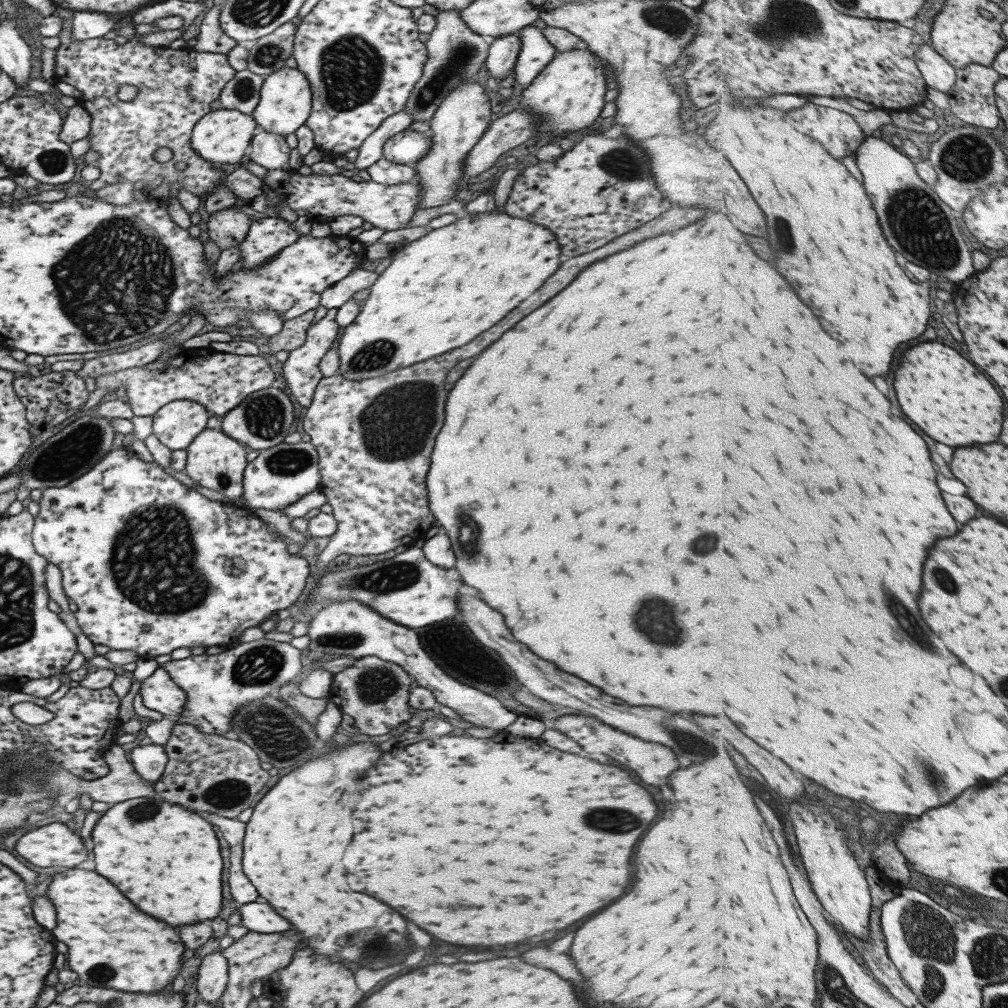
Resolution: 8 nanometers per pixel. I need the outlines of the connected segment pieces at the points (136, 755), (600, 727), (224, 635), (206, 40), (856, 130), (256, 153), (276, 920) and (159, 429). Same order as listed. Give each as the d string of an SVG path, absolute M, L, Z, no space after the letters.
M161 744L139 745L131 751L132 767L146 782L158 782L162 776L168 755Z
M568 716L568 722L560 722L556 724L556 730L560 732L568 732L568 738L576 740L586 752L602 752L602 754L608 754L610 758L618 760L620 764L632 768L642 782L646 784L654 784L654 786L668 786L668 776L680 768L678 760L676 760L676 754L666 748L666 746L660 746L660 744L654 744L654 742L644 742L644 740L638 740L630 734L624 734L624 732L618 732L606 724L600 724L598 720L590 718L590 716Z
M126 447L110 450L90 472L83 473L74 482L62 488L44 488L39 502L40 511L34 518L32 542L35 552L44 556L48 563L60 568L63 577L63 590L72 603L78 606L75 613L80 630L94 644L105 644L112 650L132 650L142 658L154 658L160 654L171 654L176 648L198 648L198 646L226 647L238 639L246 628L261 625L289 606L292 606L302 590L305 579L310 574L308 560L298 554L288 552L289 541L282 539L275 528L255 514L254 510L236 504L213 501L198 491L183 485L165 472L158 462L145 462Z
M213 6L205 15L200 26L198 41L192 47L196 52L218 52L218 54L228 54L234 46L240 44L232 37L225 36L220 27L219 16L222 8Z
M808 103L803 108L792 110L790 116L798 128L816 140L822 140L838 160L856 155L858 149L869 138L856 118L848 112Z
M259 129L252 138L250 160L260 163L267 169L284 168L290 160L290 148L285 142L285 137L274 132L264 132Z
M248 902L239 906L241 924L250 932L260 934L274 934L274 932L284 932L290 928L290 924L278 916L268 904L258 904L258 902Z
M173 400L154 414L152 432L171 451L186 450L207 428L211 415L205 406L194 400Z

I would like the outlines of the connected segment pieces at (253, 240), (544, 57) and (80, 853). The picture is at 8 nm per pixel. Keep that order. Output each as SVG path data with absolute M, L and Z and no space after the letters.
M256 217L254 224L250 225L246 238L240 244L240 251L242 251L240 259L244 260L240 269L254 269L254 267L262 265L264 261L268 261L274 255L278 255L278 252L282 251L283 248L294 244L299 237L298 229L280 217Z
M539 23L521 29L520 40L522 40L522 48L513 71L516 73L516 81L525 89L542 73L542 69L550 64L556 50L542 33Z
M52 822L18 839L16 852L36 866L72 869L88 858L82 837L62 822Z

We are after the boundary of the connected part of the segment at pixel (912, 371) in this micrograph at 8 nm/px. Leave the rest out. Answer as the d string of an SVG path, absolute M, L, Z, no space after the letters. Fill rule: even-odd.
M926 342L912 348L896 372L896 388L906 414L938 442L974 446L996 442L1002 434L1006 400L994 382L952 346Z

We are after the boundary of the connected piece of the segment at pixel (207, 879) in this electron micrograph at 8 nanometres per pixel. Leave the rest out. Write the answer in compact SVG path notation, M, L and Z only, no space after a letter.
M140 797L110 806L91 833L96 872L120 888L142 912L162 918L170 926L194 924L218 916L222 909L222 856L215 826L197 811L156 797Z

